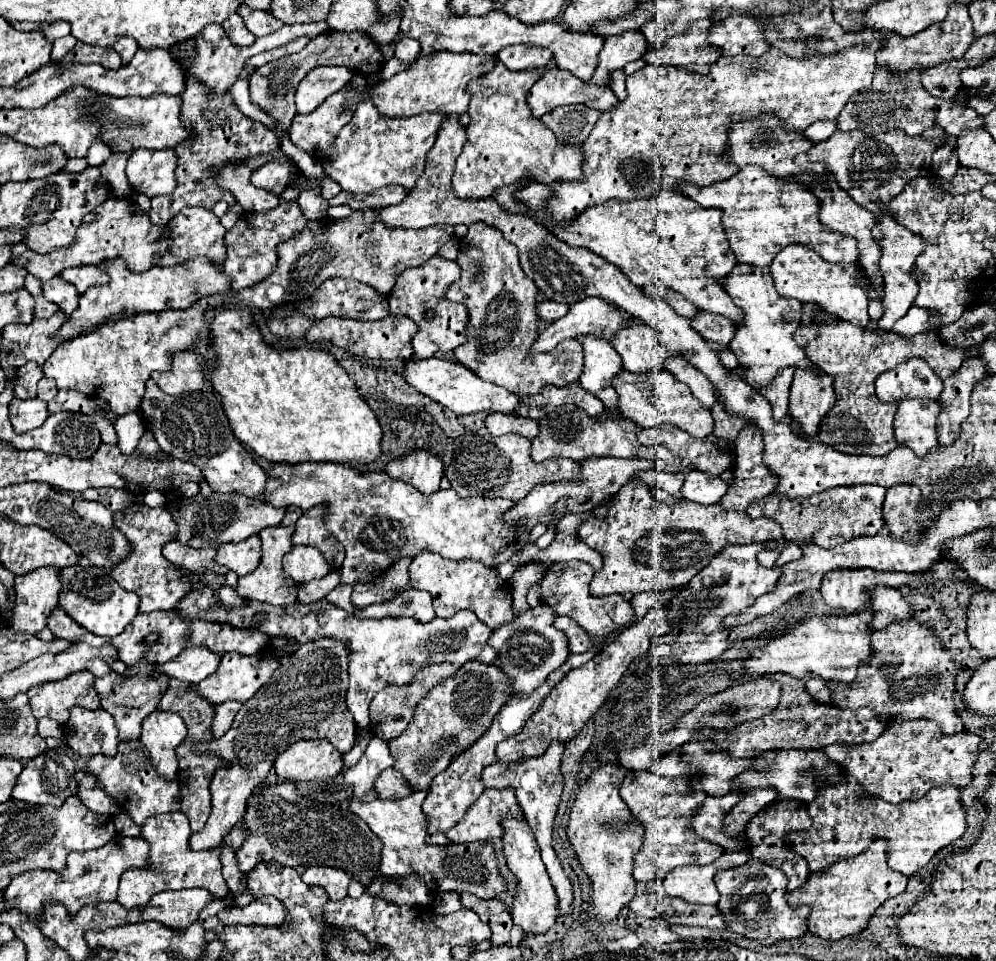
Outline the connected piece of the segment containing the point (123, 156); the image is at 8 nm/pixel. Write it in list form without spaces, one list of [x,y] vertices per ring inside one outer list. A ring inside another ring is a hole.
[[[112,153],[112,157],[108,157],[100,167],[102,177],[110,183],[110,187],[116,191],[116,195],[122,199],[126,199],[132,193],[126,173],[124,173],[126,161],[128,161],[128,153]]]

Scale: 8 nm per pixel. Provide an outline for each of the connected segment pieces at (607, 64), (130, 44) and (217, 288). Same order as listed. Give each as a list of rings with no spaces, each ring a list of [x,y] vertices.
[[[626,31],[622,35],[608,37],[604,49],[600,51],[600,65],[594,73],[596,85],[606,85],[608,75],[630,61],[640,59],[648,51],[646,37],[640,31]]]
[[[122,37],[122,39],[114,45],[114,49],[120,53],[120,57],[122,57],[122,65],[128,65],[128,63],[132,61],[134,53],[138,51],[138,49],[136,49],[136,41],[132,41],[130,37]]]
[[[196,257],[186,263],[174,265],[174,267],[154,267],[144,273],[132,273],[126,269],[126,263],[116,261],[104,261],[100,265],[110,275],[110,285],[96,285],[88,289],[80,297],[78,309],[64,321],[64,325],[58,329],[58,337],[68,341],[74,337],[80,337],[88,327],[100,325],[102,321],[122,315],[122,317],[134,317],[146,311],[168,311],[168,309],[188,309],[194,305],[200,297],[208,297],[214,293],[228,293],[232,279],[224,275],[220,267],[216,267],[208,257]]]

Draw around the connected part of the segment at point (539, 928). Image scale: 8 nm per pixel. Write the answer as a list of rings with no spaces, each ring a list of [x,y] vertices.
[[[502,817],[502,827],[504,827],[504,837],[502,837],[504,857],[508,863],[508,869],[518,879],[518,893],[516,893],[516,899],[512,905],[512,919],[526,933],[544,933],[556,923],[558,897],[550,883],[546,867],[540,859],[538,843],[534,841],[534,833],[530,833],[530,825],[526,825],[524,819]]]

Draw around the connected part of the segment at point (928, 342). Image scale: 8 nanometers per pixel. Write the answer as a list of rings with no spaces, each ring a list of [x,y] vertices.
[[[806,303],[802,309],[804,309],[802,325],[816,327],[820,333],[812,343],[808,343],[804,352],[808,359],[823,368],[824,372],[835,375],[833,387],[836,403],[830,409],[830,413],[826,413],[822,425],[818,427],[818,441],[842,453],[886,455],[896,447],[892,419],[898,409],[898,403],[886,405],[878,401],[874,391],[874,381],[878,375],[894,369],[896,365],[912,357],[918,357],[924,359],[940,379],[946,379],[950,377],[950,373],[956,373],[960,369],[960,363],[966,353],[966,349],[962,347],[954,349],[944,347],[938,333],[918,333],[918,337],[898,337],[894,331],[862,329],[842,319],[836,325],[822,325],[822,323],[814,325],[812,315],[820,311],[820,307]]]

